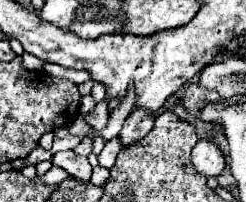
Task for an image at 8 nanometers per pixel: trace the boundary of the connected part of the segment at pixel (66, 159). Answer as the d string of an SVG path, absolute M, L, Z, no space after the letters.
M66 150L66 152L58 152L58 154L54 154L52 164L64 168L70 176L74 176L74 178L80 180L80 182L88 182L88 180L90 180L92 166L90 166L88 158L84 158L84 156L76 156L72 150Z

